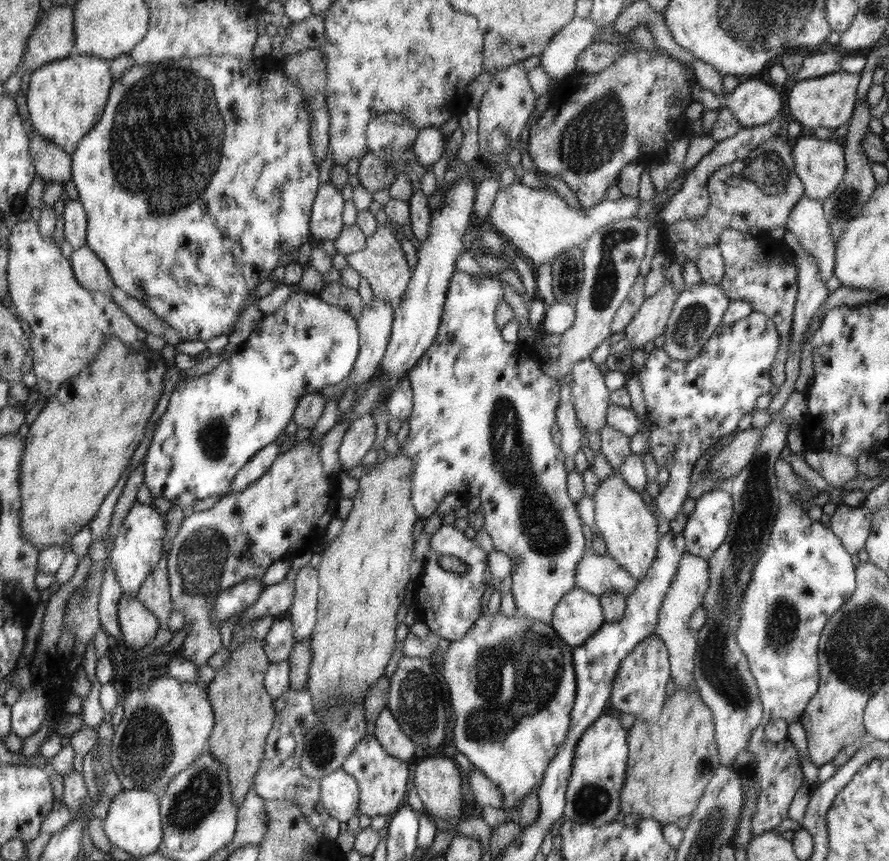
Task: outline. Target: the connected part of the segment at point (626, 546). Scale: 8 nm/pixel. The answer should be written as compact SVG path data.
M618 470L612 472L610 479L598 482L594 493L596 528L606 543L607 554L619 561L636 580L646 578L652 563L655 562L656 550L659 550L656 518L646 506L642 496L628 486Z

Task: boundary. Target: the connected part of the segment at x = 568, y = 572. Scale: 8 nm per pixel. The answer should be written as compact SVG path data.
M456 271L451 276L451 284L448 287L448 300L444 306L442 322L439 326L439 336L435 340L434 346L422 356L415 367L407 374L413 390L413 411L409 418L409 434L401 445L402 451L408 453L415 462L415 474L412 479L413 503L421 518L429 518L437 510L438 505L444 498L454 490L468 490L474 497L480 498L479 509L484 514L483 530L490 535L493 548L504 555L508 555L513 562L510 578L512 578L512 597L519 612L524 616L531 617L532 620L539 620L544 624L549 624L554 618L555 608L565 595L576 588L576 574L578 566L582 562L584 550L586 550L586 537L584 534L584 512L580 512L580 504L572 501L572 480L568 480L569 472L566 472L566 454L562 453L560 446L554 444L552 440L552 427L556 426L556 410L560 404L560 385L554 377L546 373L545 359L538 354L533 354L529 349L529 343L517 342L507 343L504 341L504 328L496 327L495 311L504 300L504 284L499 278L494 279L488 275L468 274Z

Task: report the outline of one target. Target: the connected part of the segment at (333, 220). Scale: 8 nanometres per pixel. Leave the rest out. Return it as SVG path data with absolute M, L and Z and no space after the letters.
M329 182L321 184L311 208L310 227L313 240L333 241L339 238L345 227L342 224L342 208L344 196L340 194L340 190Z

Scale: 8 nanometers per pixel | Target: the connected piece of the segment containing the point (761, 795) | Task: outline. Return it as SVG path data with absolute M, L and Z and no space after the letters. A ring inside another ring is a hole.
M764 723L756 728L752 740L748 742L747 748L754 754L754 760L747 764L746 768L734 767L740 776L741 789L743 790L744 803L747 798L747 780L753 778L755 782L755 807L751 814L751 834L758 836L764 832L775 831L776 826L788 818L788 806L794 800L794 794L802 788L804 776L800 770L800 760L798 753L792 741L784 739L782 742L774 743L767 739Z

